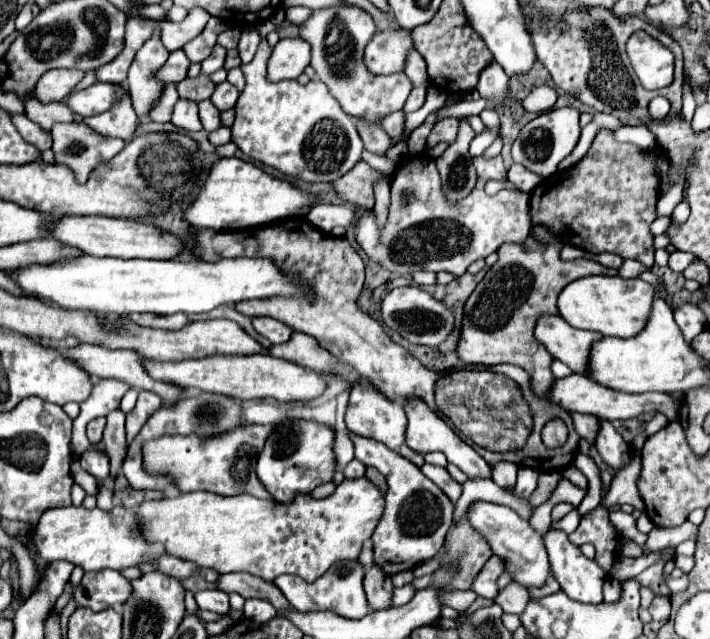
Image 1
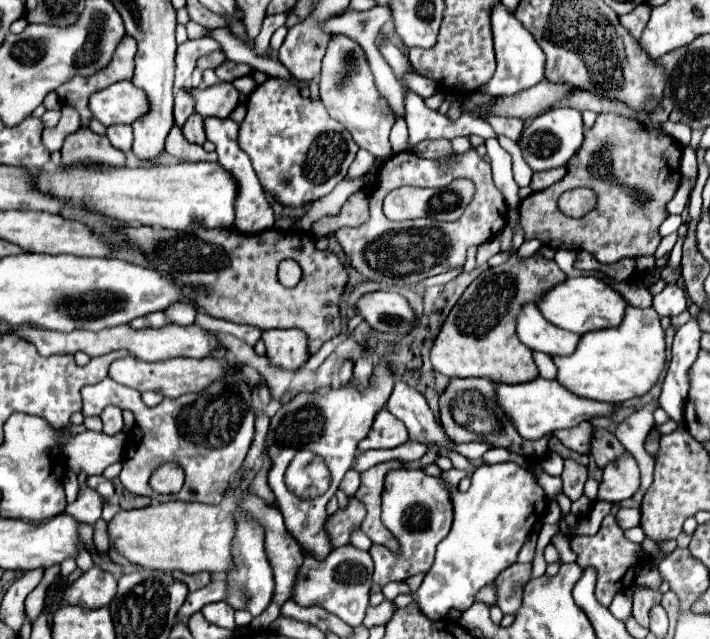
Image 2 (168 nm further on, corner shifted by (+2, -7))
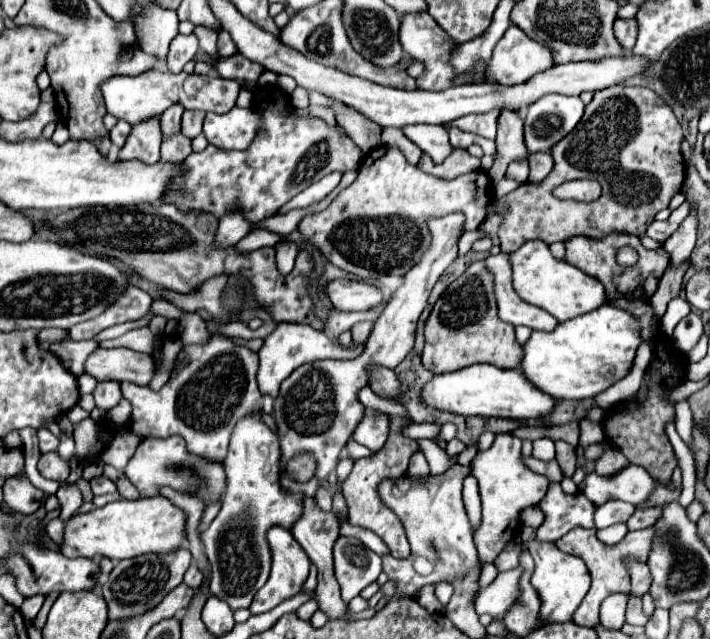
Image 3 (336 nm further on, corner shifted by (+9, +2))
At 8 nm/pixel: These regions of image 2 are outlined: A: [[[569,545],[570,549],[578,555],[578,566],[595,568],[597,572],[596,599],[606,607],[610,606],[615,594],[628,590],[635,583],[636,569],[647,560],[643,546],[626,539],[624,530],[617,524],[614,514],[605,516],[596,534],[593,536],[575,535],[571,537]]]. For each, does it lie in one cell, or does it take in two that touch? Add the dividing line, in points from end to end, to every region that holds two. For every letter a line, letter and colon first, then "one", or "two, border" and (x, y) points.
A: one

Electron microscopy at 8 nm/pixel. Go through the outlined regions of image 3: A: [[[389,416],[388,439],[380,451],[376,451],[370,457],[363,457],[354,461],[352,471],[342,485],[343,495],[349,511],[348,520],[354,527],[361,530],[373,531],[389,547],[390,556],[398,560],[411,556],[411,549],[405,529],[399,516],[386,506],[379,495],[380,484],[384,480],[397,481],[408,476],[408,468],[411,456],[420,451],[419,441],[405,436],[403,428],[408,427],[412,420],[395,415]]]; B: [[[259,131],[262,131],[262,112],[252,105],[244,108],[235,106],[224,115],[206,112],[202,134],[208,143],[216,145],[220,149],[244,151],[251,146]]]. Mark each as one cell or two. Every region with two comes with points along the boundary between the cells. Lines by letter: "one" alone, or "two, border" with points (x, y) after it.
A: one
B: one

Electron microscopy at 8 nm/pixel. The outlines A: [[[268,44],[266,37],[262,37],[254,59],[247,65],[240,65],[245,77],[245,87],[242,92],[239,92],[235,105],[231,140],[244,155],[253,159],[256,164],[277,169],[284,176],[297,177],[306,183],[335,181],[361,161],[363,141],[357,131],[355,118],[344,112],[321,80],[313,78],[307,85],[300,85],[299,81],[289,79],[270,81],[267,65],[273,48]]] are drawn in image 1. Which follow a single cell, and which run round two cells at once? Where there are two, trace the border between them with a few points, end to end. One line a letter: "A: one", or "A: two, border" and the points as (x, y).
A: one

